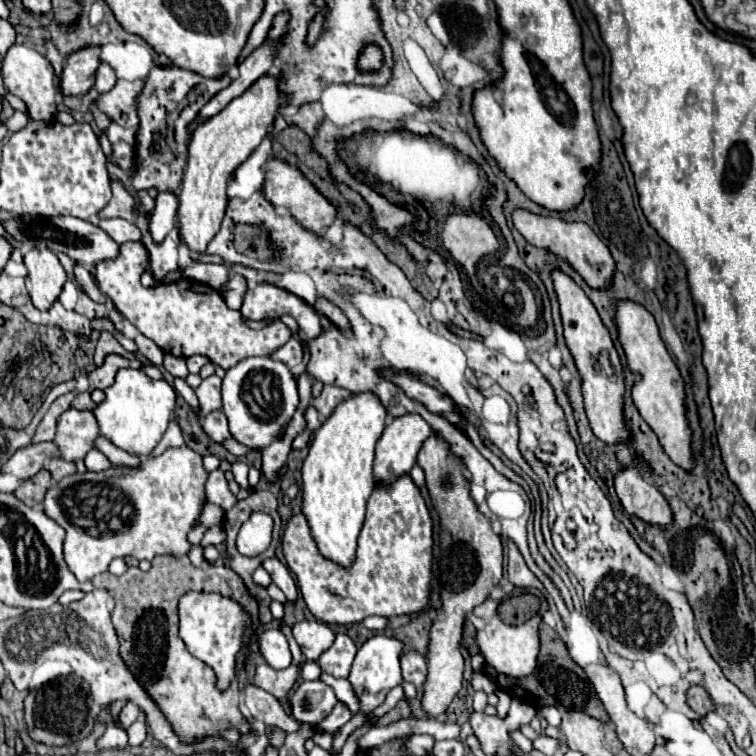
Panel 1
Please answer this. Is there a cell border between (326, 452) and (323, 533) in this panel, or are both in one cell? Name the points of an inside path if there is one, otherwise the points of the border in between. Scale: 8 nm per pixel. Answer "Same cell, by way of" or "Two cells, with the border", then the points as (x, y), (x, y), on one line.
Same cell, by way of (323, 519)

